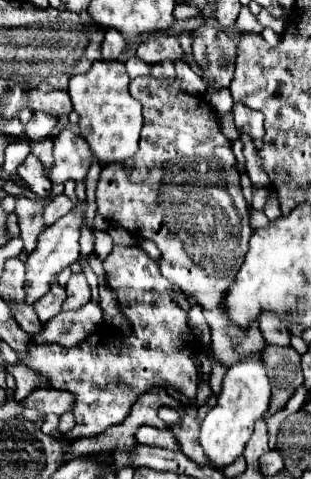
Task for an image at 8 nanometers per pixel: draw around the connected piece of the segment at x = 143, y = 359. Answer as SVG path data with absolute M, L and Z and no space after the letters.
M115 245L103 261L103 269L107 285L117 293L119 305L123 305L123 315L131 321L131 333L121 337L123 345L95 345L93 337L83 343L83 351L81 343L75 347L43 343L31 345L29 357L21 359L21 363L47 375L53 388L76 396L72 411L75 427L69 431L73 439L93 437L109 425L121 423L139 395L151 391L155 385L161 387L167 381L179 393L195 397L201 381L195 367L195 335L187 325L187 311L171 301L171 283L159 273L159 263L139 247Z

